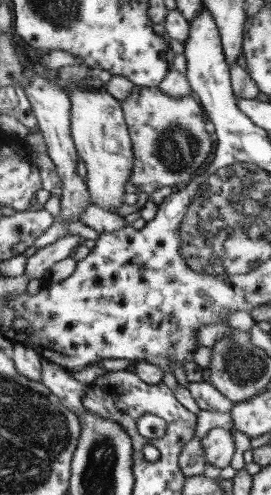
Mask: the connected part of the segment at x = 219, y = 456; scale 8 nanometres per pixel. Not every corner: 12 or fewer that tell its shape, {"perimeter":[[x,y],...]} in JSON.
{"perimeter":[[224,424],[201,440],[206,463],[231,465],[235,441]]}

